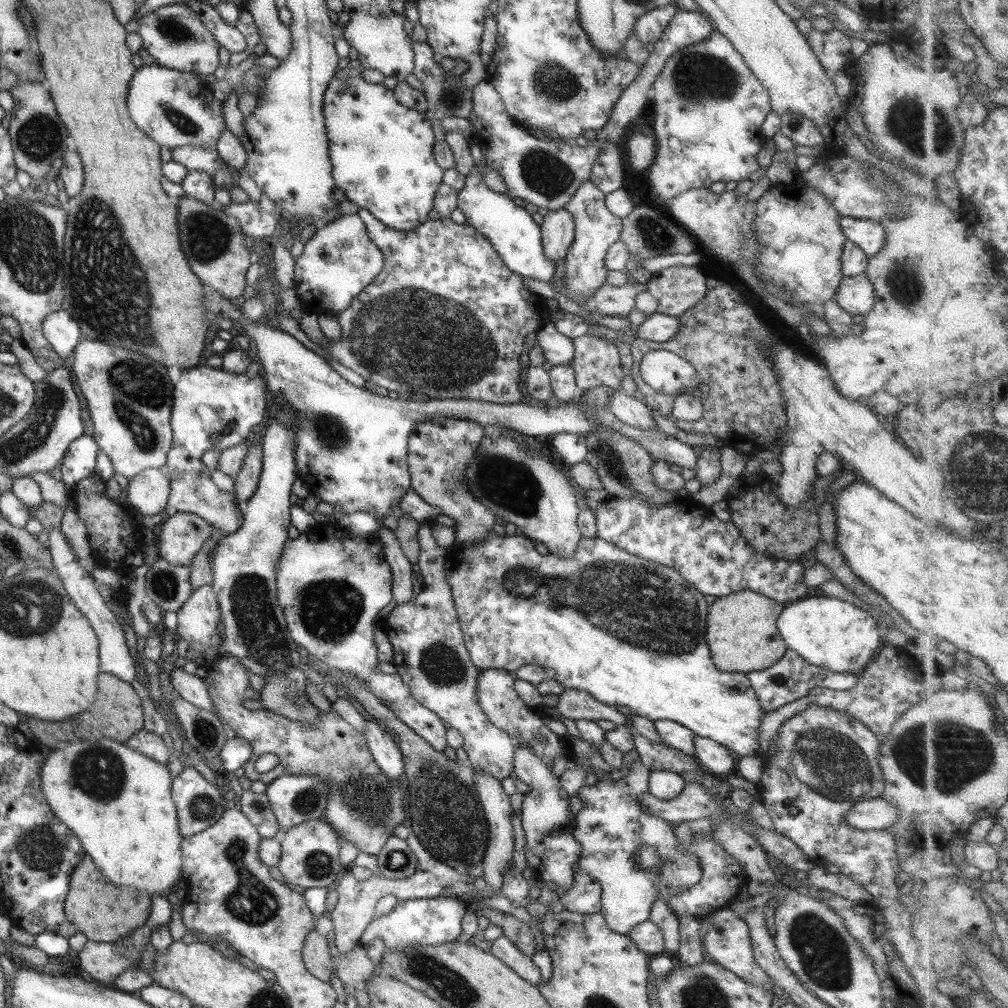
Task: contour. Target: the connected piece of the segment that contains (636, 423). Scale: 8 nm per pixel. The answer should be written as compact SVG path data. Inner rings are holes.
M618 388L610 394L609 408L618 420L622 420L624 424L628 424L632 428L652 430L652 432L661 431L652 417L651 410L641 400L627 395L622 388Z

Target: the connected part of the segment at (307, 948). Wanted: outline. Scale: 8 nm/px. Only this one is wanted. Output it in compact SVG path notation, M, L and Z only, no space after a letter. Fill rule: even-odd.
M316 928L304 940L302 958L308 972L322 982L329 982L334 972L335 959L330 954L330 946L326 935L319 933Z

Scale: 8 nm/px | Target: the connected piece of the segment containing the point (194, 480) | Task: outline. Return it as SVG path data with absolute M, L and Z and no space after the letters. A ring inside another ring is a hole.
M186 472L176 473L172 475L170 480L170 496L168 499L168 506L165 509L171 515L176 512L188 512L204 518L206 522L209 522L216 529L224 531L226 536L236 532L236 529L242 527L243 514L241 509L236 511L237 498L235 494L230 492L224 492L220 490L211 477L203 474L202 472Z

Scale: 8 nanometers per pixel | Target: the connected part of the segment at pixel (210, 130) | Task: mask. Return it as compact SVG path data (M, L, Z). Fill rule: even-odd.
M156 62L151 65L143 64L134 72L134 76L128 84L127 108L131 120L139 130L142 130L157 144L168 147L170 150L182 146L207 146L207 148L216 149L220 133L226 128L222 114L222 102L216 103L208 78L164 68Z

